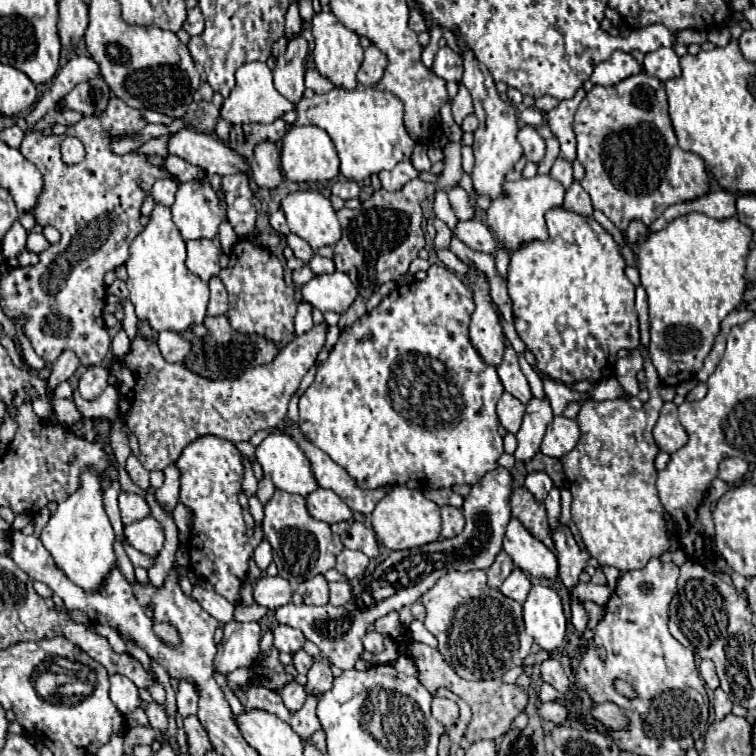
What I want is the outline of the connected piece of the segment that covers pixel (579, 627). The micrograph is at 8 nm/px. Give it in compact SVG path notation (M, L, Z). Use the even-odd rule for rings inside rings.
M572 602L572 624L576 628L578 638L582 638L584 630L586 630L586 624L588 624L588 612L584 610L582 602Z

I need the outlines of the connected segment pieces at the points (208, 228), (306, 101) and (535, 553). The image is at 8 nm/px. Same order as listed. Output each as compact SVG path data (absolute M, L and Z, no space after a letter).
M208 174L204 178L194 178L178 186L176 202L172 204L172 220L178 226L184 240L198 240L198 238L212 240L214 236L218 236L220 224L226 222L226 212L228 208L226 208L224 190L214 190Z
M356 86L354 90L334 88L326 94L316 94L314 98L302 98L296 104L296 112L298 112L296 124L312 124L330 134L340 156L340 172L350 180L362 182L372 174L378 174L382 170L392 170L398 162L410 158L412 154L414 146L404 126L404 104L392 92L382 92L374 86Z
M512 518L506 526L504 552L512 558L514 566L536 578L556 578L558 562L556 556L536 540L520 520Z

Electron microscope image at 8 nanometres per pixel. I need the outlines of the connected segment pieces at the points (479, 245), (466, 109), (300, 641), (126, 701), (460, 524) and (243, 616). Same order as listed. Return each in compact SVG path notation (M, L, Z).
M478 218L466 220L466 222L458 222L456 230L454 230L454 236L458 240L462 240L468 248L476 250L476 252L496 254L496 240Z
M460 82L460 90L458 90L456 98L452 100L452 116L454 116L456 124L462 124L462 120L466 116L470 116L472 112L474 112L474 108L472 108L472 96L470 96L468 88Z
M276 626L274 628L274 648L278 652L288 652L294 654L298 650L302 650L306 638L304 634L300 634L300 630L292 630L290 626Z
M118 674L110 676L110 700L114 702L114 706L122 716L128 716L142 702L138 698L138 688L134 686L134 682Z
M442 506L442 536L452 538L464 528L464 516L460 508L454 506Z
M238 602L238 604L236 604L236 610L234 610L234 620L236 620L236 622L256 622L256 620L260 620L266 612L268 612L268 610L264 610L262 606L256 606L256 604L246 606L246 604Z

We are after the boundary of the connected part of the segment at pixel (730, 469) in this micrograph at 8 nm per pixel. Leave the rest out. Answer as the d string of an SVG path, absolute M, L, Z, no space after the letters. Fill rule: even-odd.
M724 458L720 462L718 478L722 478L724 482L734 482L742 478L746 472L748 472L748 464L742 458Z

